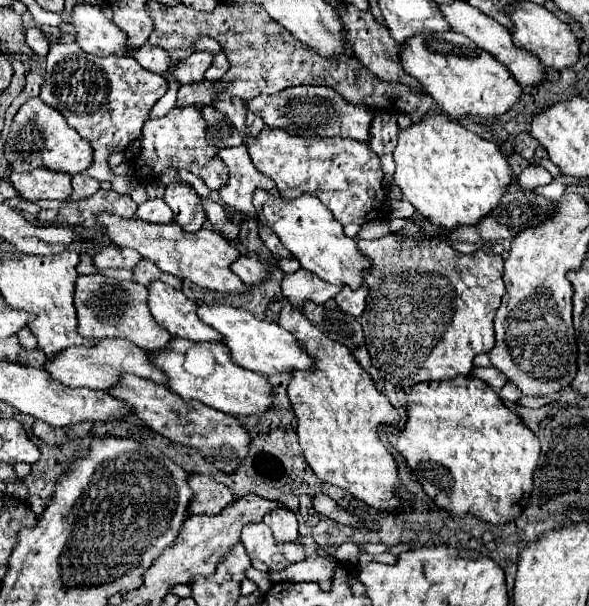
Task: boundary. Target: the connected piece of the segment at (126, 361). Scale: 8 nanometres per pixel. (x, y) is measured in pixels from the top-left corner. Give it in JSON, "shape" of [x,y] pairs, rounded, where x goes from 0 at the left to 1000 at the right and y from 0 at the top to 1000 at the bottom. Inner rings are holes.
{"shape":[[[171,559],[161,566],[161,573],[141,573],[141,569],[117,573],[104,579],[90,596],[80,596],[73,606],[80,616],[87,616],[93,625],[100,625],[104,632],[117,639],[148,639],[148,642],[175,642],[175,645],[185,645],[188,639],[195,639],[205,619],[212,616],[226,616],[233,622],[246,622],[277,635],[284,635],[284,625],[287,625],[270,606],[263,606],[253,596],[250,583],[239,573],[212,559]]]}

